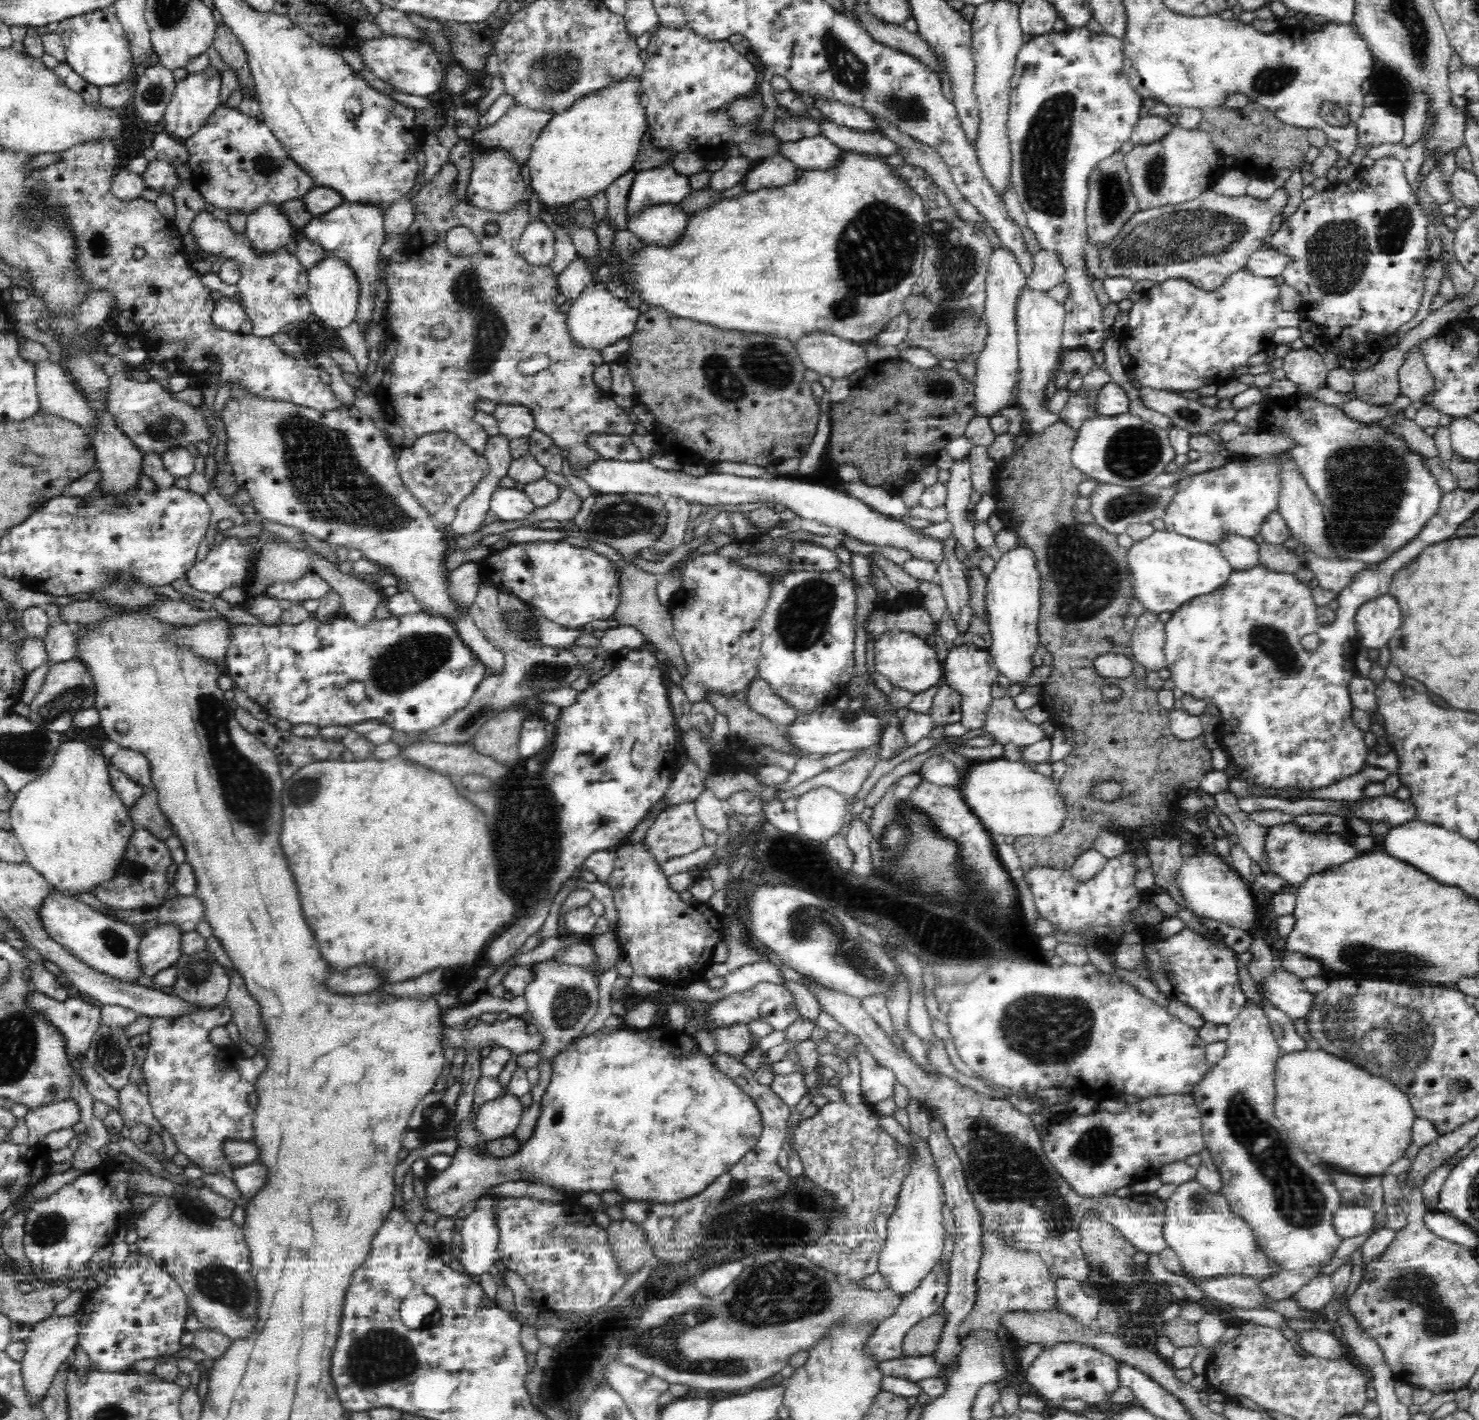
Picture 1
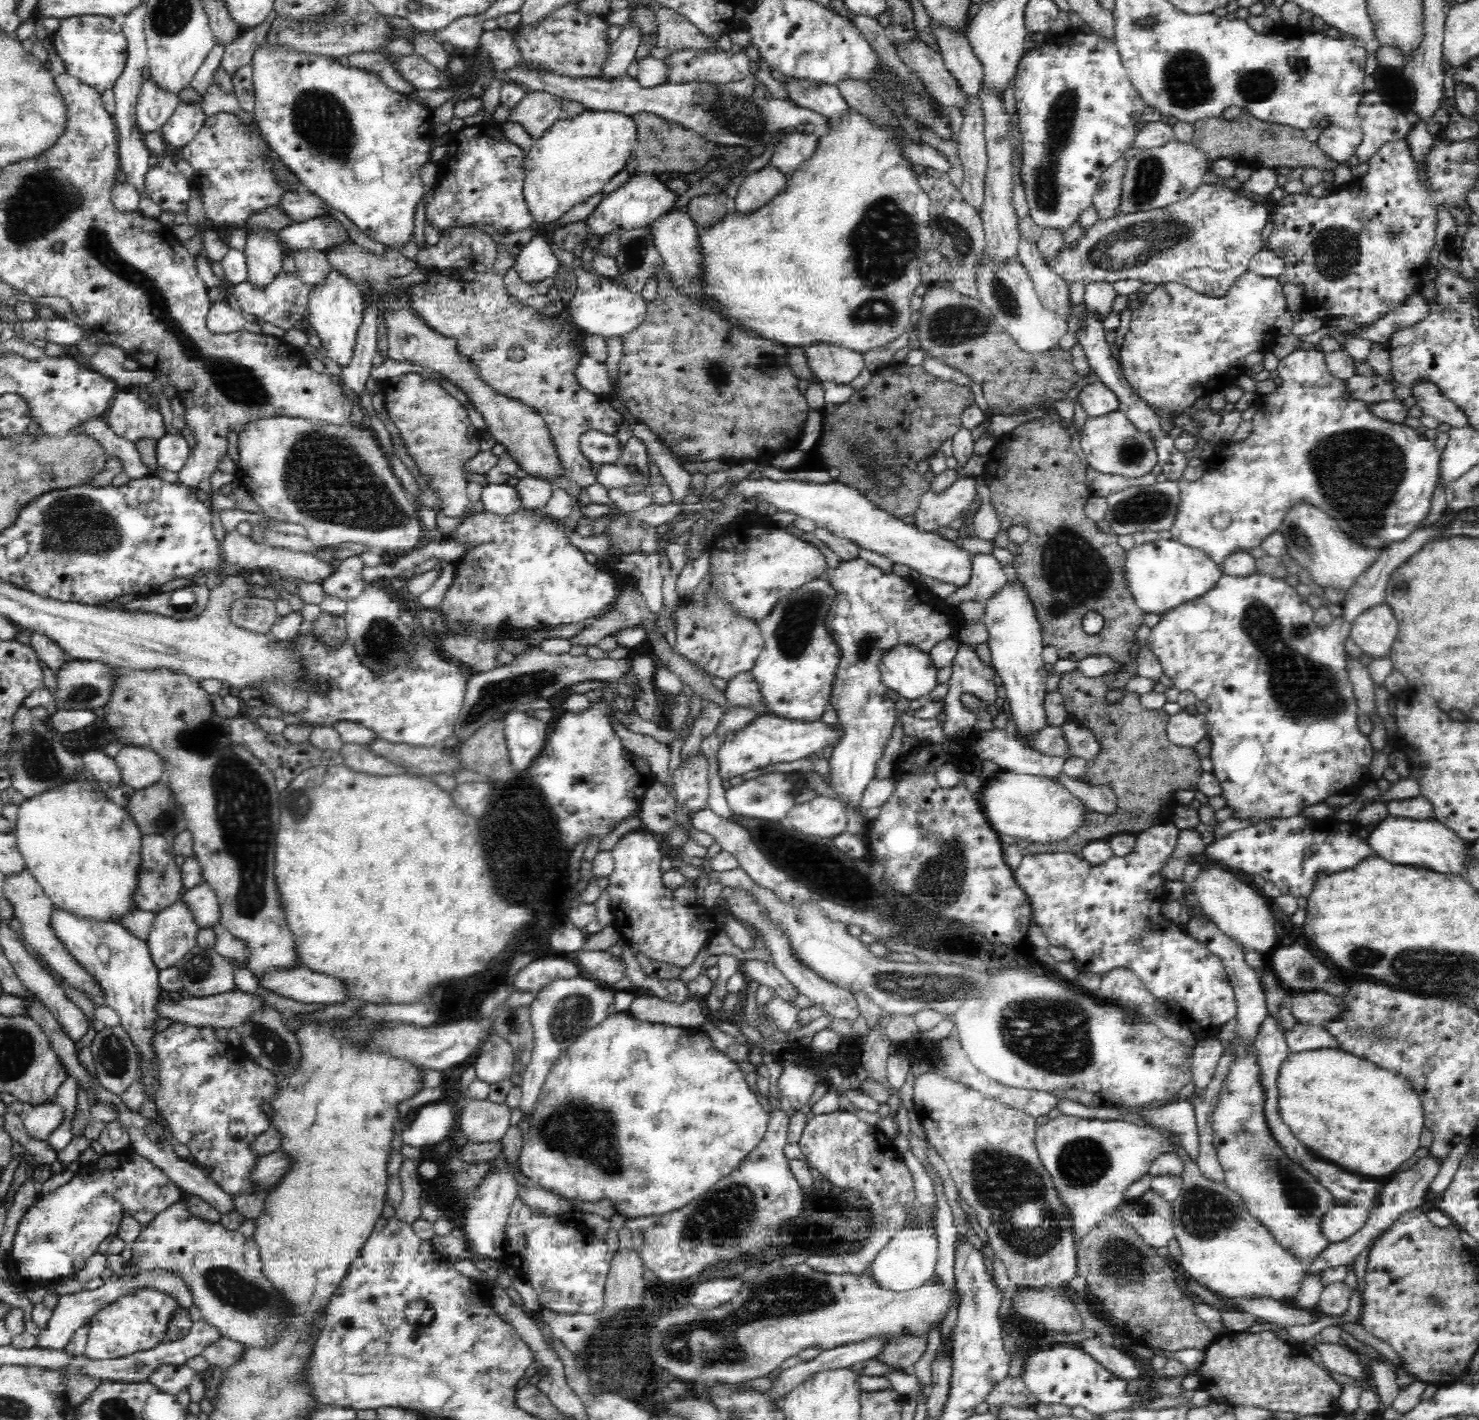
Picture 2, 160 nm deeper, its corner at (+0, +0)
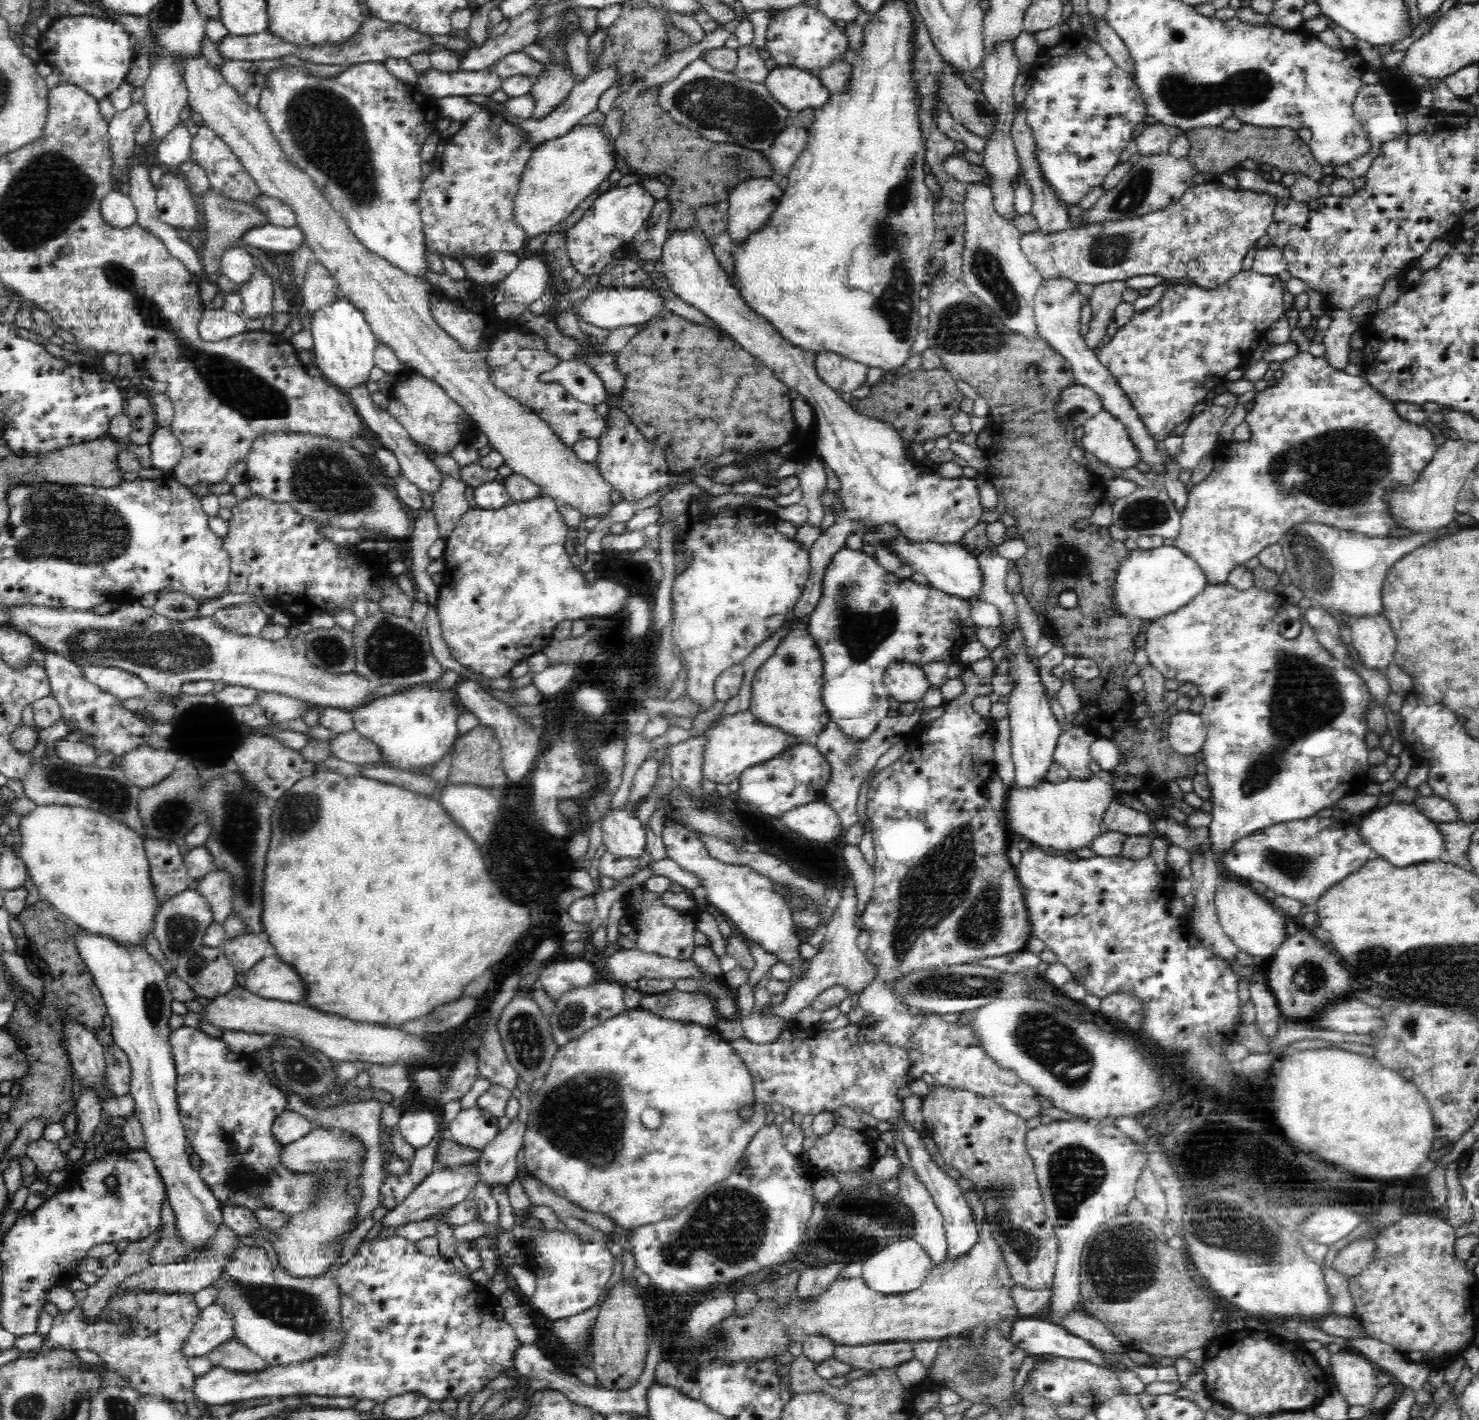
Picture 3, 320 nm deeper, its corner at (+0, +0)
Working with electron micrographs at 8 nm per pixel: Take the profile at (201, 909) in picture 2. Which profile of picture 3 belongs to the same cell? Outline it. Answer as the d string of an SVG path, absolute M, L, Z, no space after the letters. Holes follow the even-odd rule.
M212 868L199 883L198 893L208 901L214 920L222 923L234 908L234 881L230 878L230 872Z

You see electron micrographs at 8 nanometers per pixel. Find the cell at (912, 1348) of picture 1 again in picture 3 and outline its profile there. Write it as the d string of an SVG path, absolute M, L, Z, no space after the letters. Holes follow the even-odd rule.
M906 1341L880 1342L859 1346L835 1346L833 1358L852 1370L876 1371L897 1368L914 1357L911 1343Z

